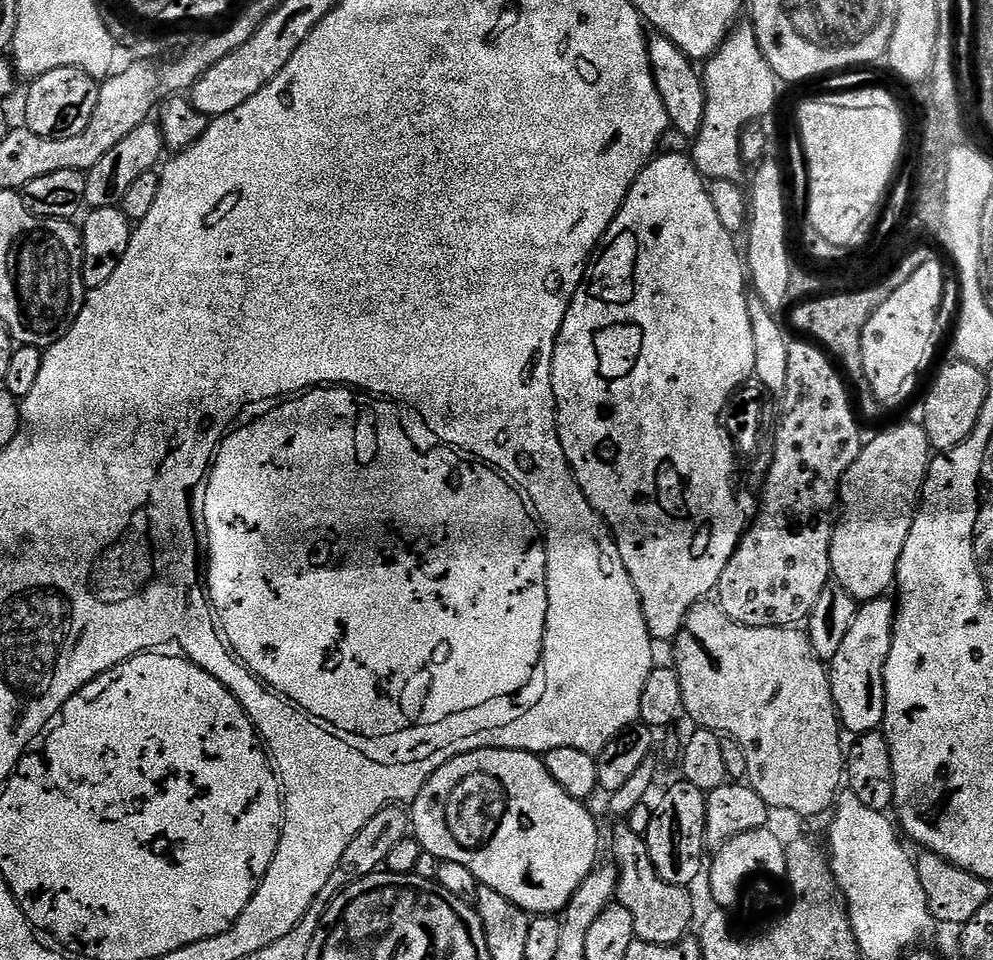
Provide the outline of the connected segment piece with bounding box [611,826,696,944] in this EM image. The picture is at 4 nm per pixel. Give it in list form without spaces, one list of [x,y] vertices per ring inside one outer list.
[[[621,826],[612,836],[612,856],[618,874],[616,900],[630,910],[637,941],[642,944],[678,944],[685,939],[689,935],[688,927],[696,916],[696,904],[688,888],[667,884],[658,870],[654,870],[647,839],[627,826]]]

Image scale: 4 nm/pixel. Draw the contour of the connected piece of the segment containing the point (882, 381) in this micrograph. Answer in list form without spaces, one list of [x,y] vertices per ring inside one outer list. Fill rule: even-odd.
[[[934,258],[930,262],[926,262],[926,266],[922,266],[914,273],[903,286],[898,286],[898,290],[894,290],[894,294],[890,294],[882,302],[882,306],[878,306],[878,310],[874,310],[874,314],[870,318],[870,322],[866,322],[866,330],[862,334],[862,366],[864,367],[864,379],[866,381],[867,391],[874,394],[874,398],[885,409],[896,408],[899,404],[904,404],[916,392],[915,380],[927,370],[932,364],[932,359],[936,356],[936,315],[940,312],[940,303],[944,300],[944,268],[939,264],[939,259]]]

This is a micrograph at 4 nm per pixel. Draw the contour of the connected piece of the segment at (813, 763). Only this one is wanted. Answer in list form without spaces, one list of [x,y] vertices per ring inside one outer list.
[[[705,598],[696,604],[686,614],[684,625],[674,641],[676,647],[676,661],[674,667],[678,678],[682,682],[682,702],[684,716],[693,720],[696,728],[708,728],[711,732],[723,734],[727,739],[737,740],[746,754],[747,783],[768,803],[769,809],[781,808],[784,812],[793,812],[796,816],[820,816],[824,811],[835,805],[845,783],[846,748],[840,745],[842,725],[840,717],[836,715],[834,698],[832,697],[832,682],[829,669],[825,661],[821,660],[814,646],[810,642],[807,631],[799,627],[791,628],[751,628],[736,624],[720,609],[719,603]]]

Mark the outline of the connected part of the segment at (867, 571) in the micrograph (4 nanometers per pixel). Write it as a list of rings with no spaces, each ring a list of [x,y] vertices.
[[[900,424],[897,428],[888,428],[869,439],[858,454],[854,466],[846,470],[840,481],[840,504],[842,511],[838,516],[832,534],[830,562],[831,579],[841,584],[858,602],[879,600],[896,582],[898,558],[902,558],[902,546],[910,538],[912,519],[916,516],[920,503],[920,493],[924,491],[924,479],[928,477],[930,463],[930,445],[923,427],[916,424]]]

